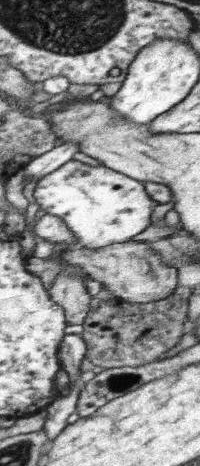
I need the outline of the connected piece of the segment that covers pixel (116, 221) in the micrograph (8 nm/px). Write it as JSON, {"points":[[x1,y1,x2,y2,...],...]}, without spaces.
{"points":[[80,160,70,161,56,172,49,174,48,177,40,179,35,188,34,196,36,196,42,209,46,210,47,213,60,216,70,225,70,228,76,233,76,238,78,238,77,248,91,249,132,241,134,236,142,234,144,230,148,230,152,226,150,216,154,216,154,207,158,204,151,197,147,183,144,181,136,180,104,164,91,166,80,162]]}

